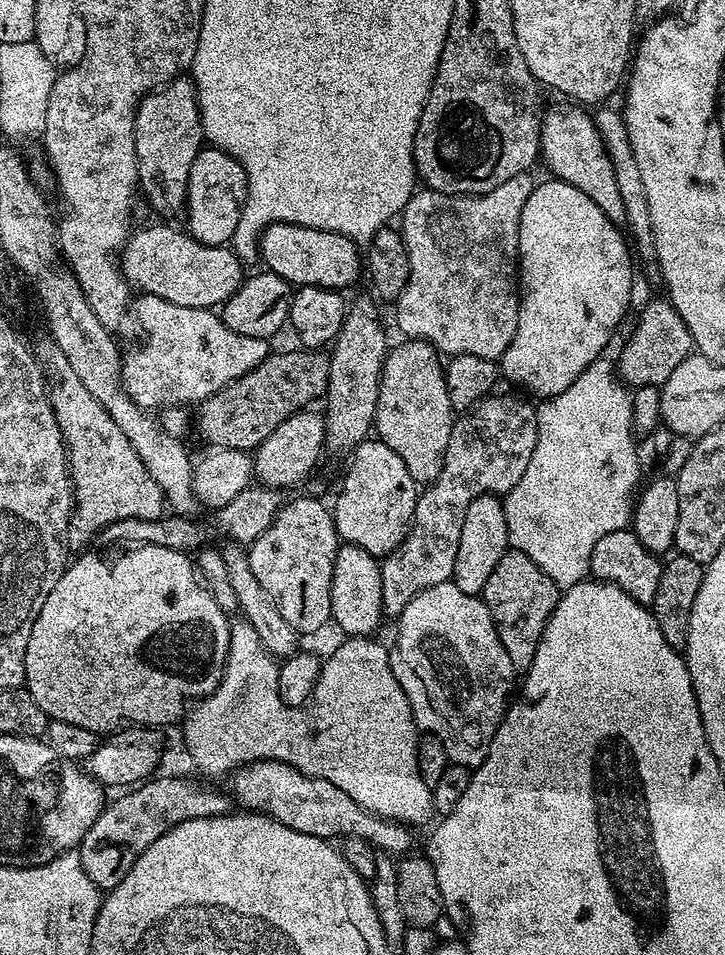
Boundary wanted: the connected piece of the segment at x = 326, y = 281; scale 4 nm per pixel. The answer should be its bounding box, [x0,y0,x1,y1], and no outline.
[259,224,362,290]

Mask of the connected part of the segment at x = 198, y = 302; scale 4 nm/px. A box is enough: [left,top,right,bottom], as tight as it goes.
[118,224,246,310]

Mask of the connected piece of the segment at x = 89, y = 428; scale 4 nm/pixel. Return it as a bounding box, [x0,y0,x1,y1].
[65,418,165,551]

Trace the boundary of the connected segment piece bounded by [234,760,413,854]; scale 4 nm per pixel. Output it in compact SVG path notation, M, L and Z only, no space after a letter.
M252 760L235 769L235 776L236 800L244 807L241 809L249 813L269 816L290 830L317 836L320 840L331 841L332 836L357 836L380 848L376 850L384 854L404 854L411 849L408 847L412 844L413 829L409 825L368 812L356 804L346 790L338 790L334 782L323 780L321 776L308 776L281 760Z

